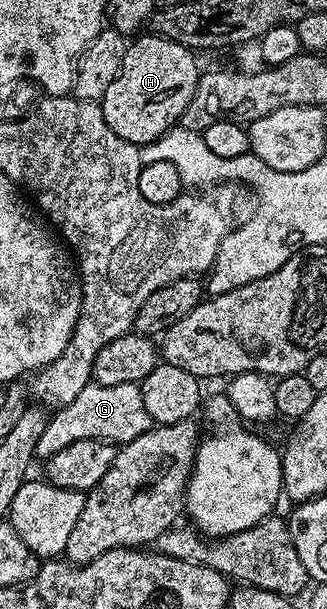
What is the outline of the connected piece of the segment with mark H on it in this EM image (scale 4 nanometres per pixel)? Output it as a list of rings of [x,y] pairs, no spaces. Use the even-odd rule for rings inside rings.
[[[144,36],[129,44],[114,83],[106,87],[106,95],[99,102],[110,131],[137,147],[159,142],[167,134],[164,132],[179,122],[202,76],[193,50],[165,37]]]

